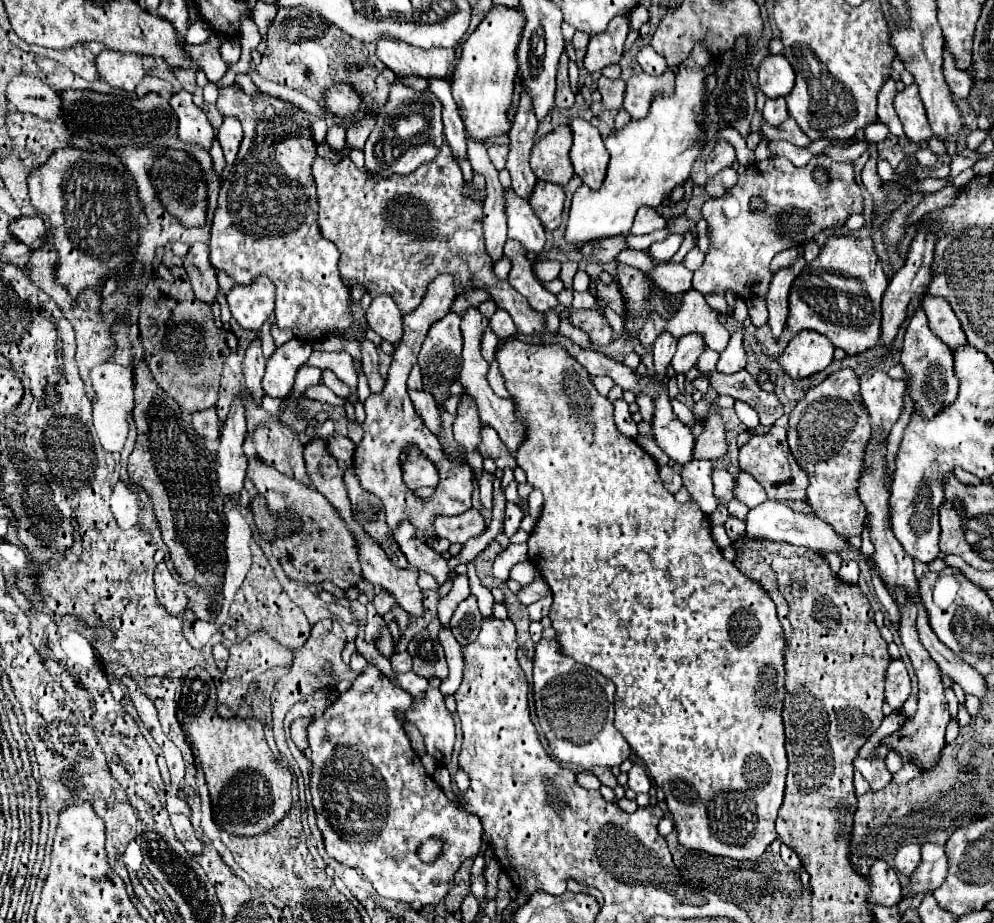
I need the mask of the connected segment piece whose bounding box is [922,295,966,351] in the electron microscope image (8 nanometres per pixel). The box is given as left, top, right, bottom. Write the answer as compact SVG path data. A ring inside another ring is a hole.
M926 295L922 299L922 307L926 311L928 325L930 325L932 333L938 339L942 339L950 347L950 351L956 351L958 347L966 345L966 337L964 337L964 331L960 329L960 321L956 319L950 305L942 297Z

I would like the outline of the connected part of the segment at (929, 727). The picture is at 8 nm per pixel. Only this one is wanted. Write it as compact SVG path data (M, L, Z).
M906 605L904 609L900 609L902 613L902 621L900 621L900 637L904 643L904 649L914 665L914 671L918 675L918 683L920 683L920 691L918 691L918 711L914 717L906 719L902 723L902 727L898 731L894 731L892 735L888 735L876 749L872 759L886 759L888 751L896 751L904 761L902 763L914 763L920 769L934 769L940 761L942 755L942 747L946 745L944 739L944 731L946 725L950 721L950 713L948 713L948 703L944 697L944 683L940 679L940 667L932 661L932 657L928 655L928 651L924 651L922 643L918 641L918 633L916 633L916 607L914 605Z

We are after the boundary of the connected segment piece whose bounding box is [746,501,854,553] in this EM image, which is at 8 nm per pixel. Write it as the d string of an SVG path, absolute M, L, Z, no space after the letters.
M766 501L764 505L758 505L756 509L750 509L746 517L746 537L764 537L770 541L784 541L790 545L802 545L820 553L840 553L854 549L850 547L848 539L840 537L826 521L822 521L816 515L810 513L796 513L788 505L780 501Z

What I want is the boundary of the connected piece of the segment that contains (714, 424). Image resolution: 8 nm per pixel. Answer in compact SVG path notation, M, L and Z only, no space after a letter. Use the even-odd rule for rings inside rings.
M712 401L710 403L710 417L706 419L706 429L702 435L696 437L694 441L694 451L692 451L692 457L694 459L708 459L708 461L714 461L718 457L722 457L726 453L726 437L724 437L724 423L720 419L718 413L714 413L714 407L716 403Z

